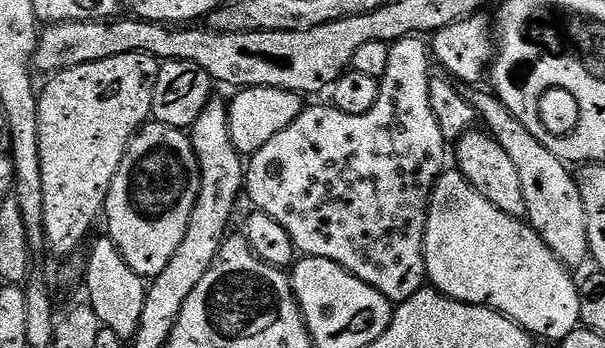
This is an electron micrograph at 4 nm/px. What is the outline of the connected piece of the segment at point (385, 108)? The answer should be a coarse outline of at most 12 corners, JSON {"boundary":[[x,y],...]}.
{"boundary":[[428,40],[377,105],[308,106],[245,167],[300,256],[392,305],[428,282],[449,143]]}

